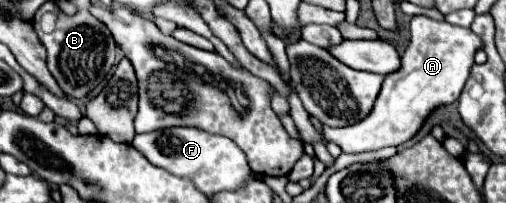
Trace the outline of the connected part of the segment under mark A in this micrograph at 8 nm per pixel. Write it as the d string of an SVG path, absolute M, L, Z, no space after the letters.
M413 16L411 44L401 58L401 70L385 76L377 102L369 112L369 118L363 118L361 122L343 128L323 126L323 138L327 142L335 142L345 154L369 152L407 142L421 128L423 120L433 108L451 104L459 98L473 66L473 56L481 46L483 44L479 36L475 36L471 28L437 22L427 16Z

